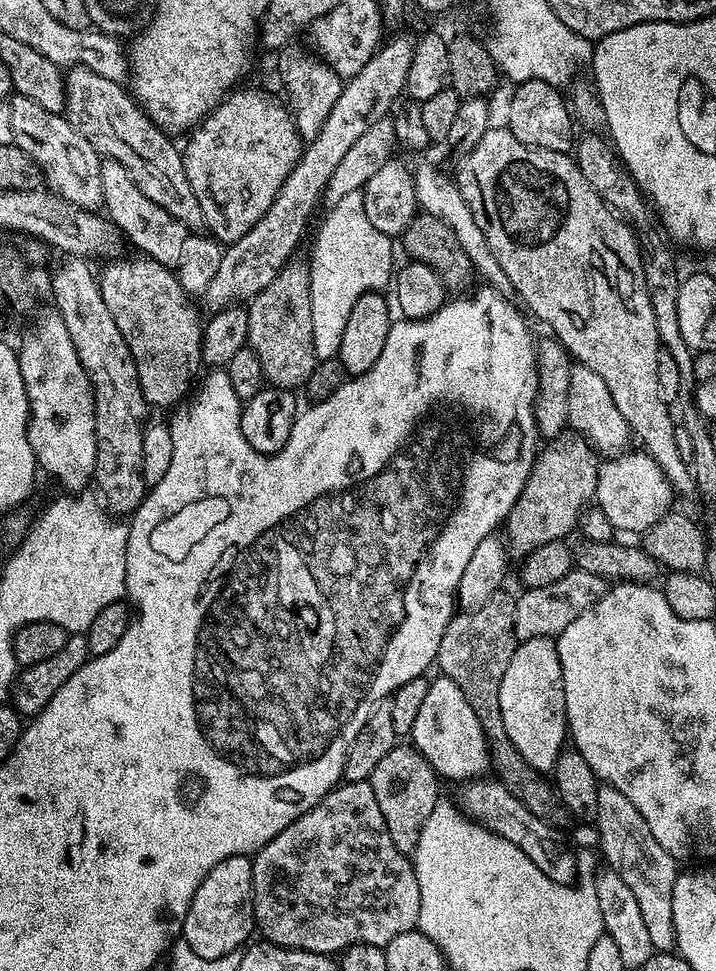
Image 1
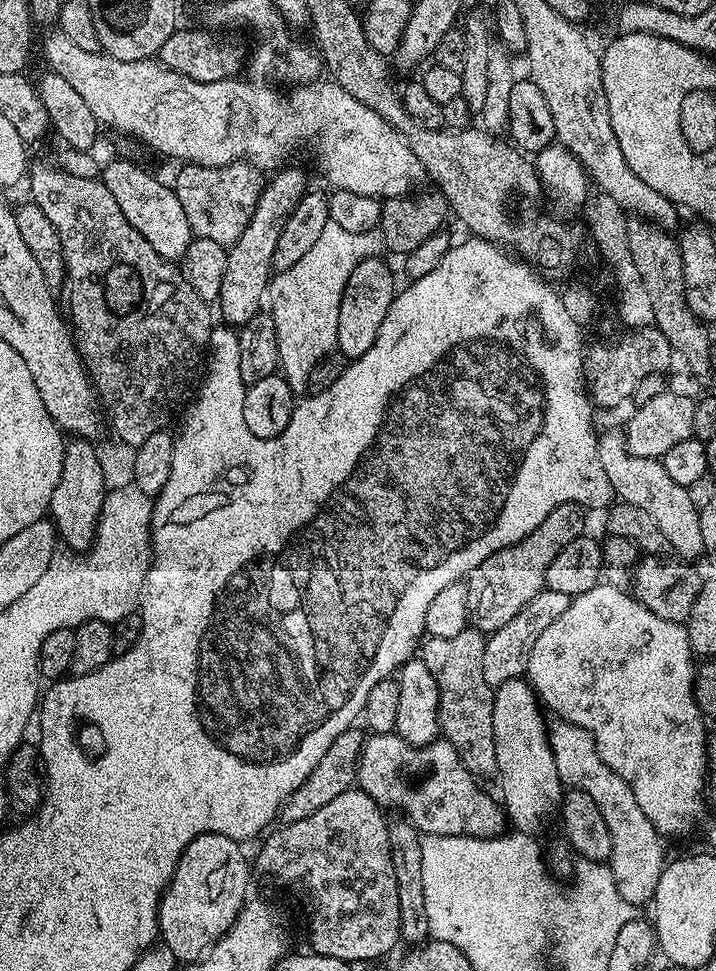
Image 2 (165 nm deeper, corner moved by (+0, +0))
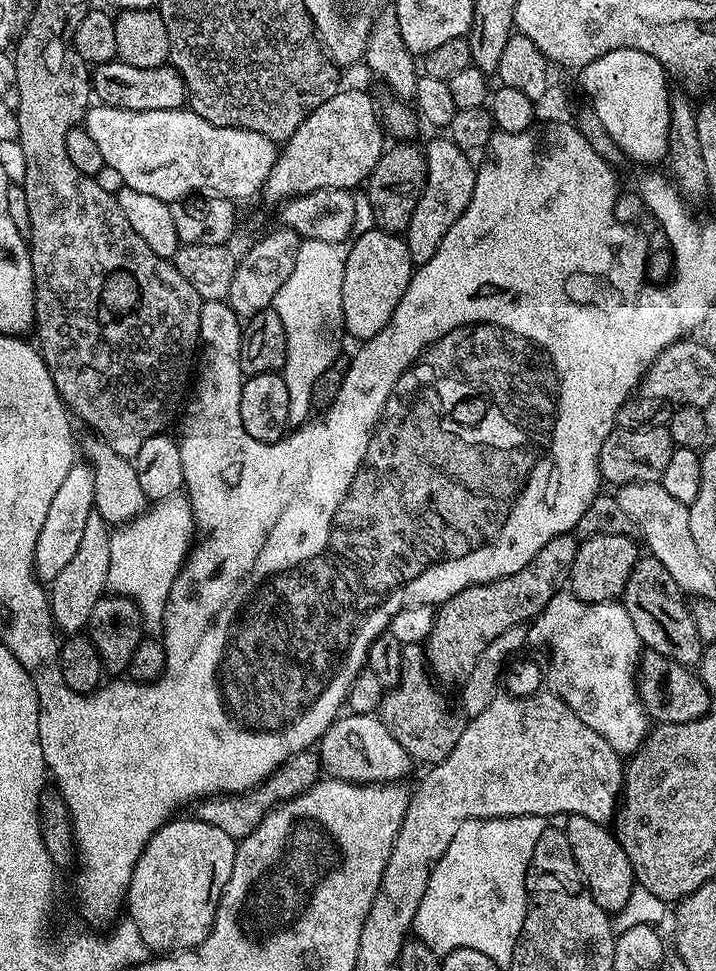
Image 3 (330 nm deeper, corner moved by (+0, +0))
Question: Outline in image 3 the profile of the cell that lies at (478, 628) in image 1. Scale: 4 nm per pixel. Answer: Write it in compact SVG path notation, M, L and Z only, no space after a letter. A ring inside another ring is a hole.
M405 644L402 673L398 678L397 688L389 687L384 693L384 701L380 703L378 715L384 725L394 734L398 742L412 756L413 761L431 766L450 754L460 737L462 720L459 715L448 709L441 689L434 683L429 669L426 667L426 652L419 644Z

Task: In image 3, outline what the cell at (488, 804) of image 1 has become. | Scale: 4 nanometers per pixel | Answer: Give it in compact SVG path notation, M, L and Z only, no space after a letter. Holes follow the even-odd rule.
M341 715L326 730L318 745L323 771L331 779L351 784L391 784L403 781L404 775L414 767L412 756L390 734L379 715Z

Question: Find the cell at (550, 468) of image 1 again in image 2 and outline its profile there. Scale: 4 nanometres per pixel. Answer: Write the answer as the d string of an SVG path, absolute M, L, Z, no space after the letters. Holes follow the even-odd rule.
M560 504L526 538L508 548L490 554L466 577L468 593L466 606L468 607L468 622L475 631L485 634L497 632L522 606L526 606L538 593L545 591L546 570L550 562L569 542L574 542L585 531L584 516L575 504Z

